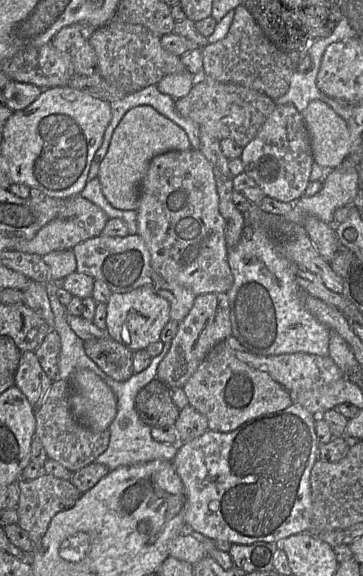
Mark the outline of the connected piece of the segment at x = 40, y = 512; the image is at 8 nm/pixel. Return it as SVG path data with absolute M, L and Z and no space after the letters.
M43 472L34 479L20 479L18 481L19 500L16 507L18 524L25 530L34 547L39 545L46 533L51 519L59 512L68 510L74 506L82 493L70 480L57 478Z

